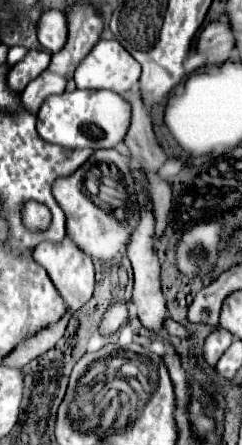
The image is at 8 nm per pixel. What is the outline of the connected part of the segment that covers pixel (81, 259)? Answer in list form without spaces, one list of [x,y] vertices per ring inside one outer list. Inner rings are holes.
[[[65,237],[61,243],[53,245],[53,243],[39,243],[37,249],[33,251],[33,259],[45,267],[47,275],[51,277],[57,293],[63,297],[63,301],[67,303],[67,307],[71,309],[71,313],[75,313],[81,305],[85,305],[95,289],[95,271],[93,271],[93,263],[89,259],[89,255],[81,253],[79,247]]]

